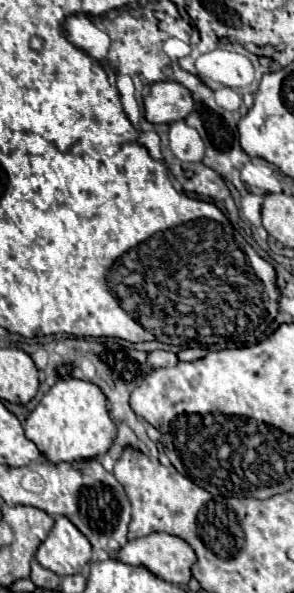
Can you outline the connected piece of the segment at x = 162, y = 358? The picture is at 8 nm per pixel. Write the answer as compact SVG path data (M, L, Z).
M155 350L149 354L149 364L153 368L165 368L165 366L175 366L179 362L177 354L173 352L165 352L165 350Z

